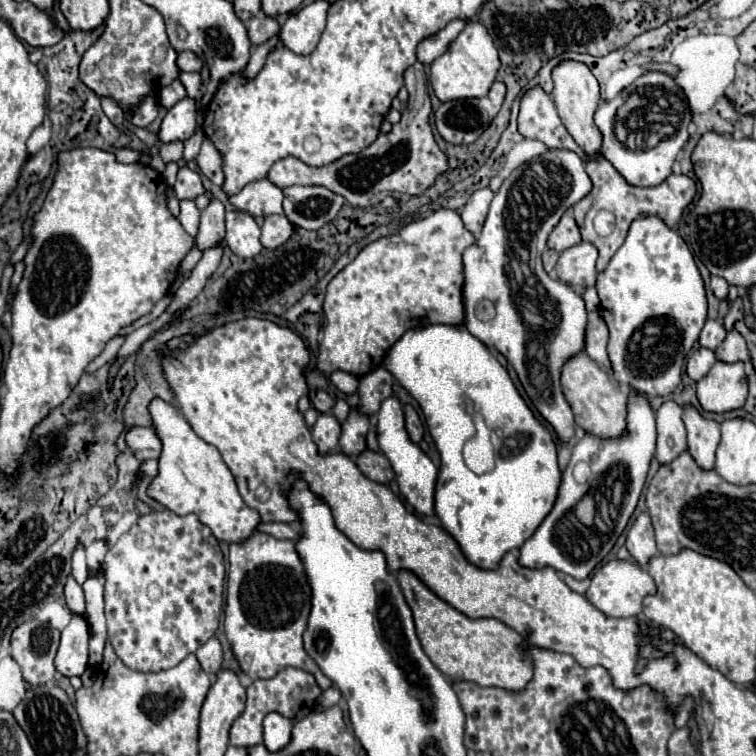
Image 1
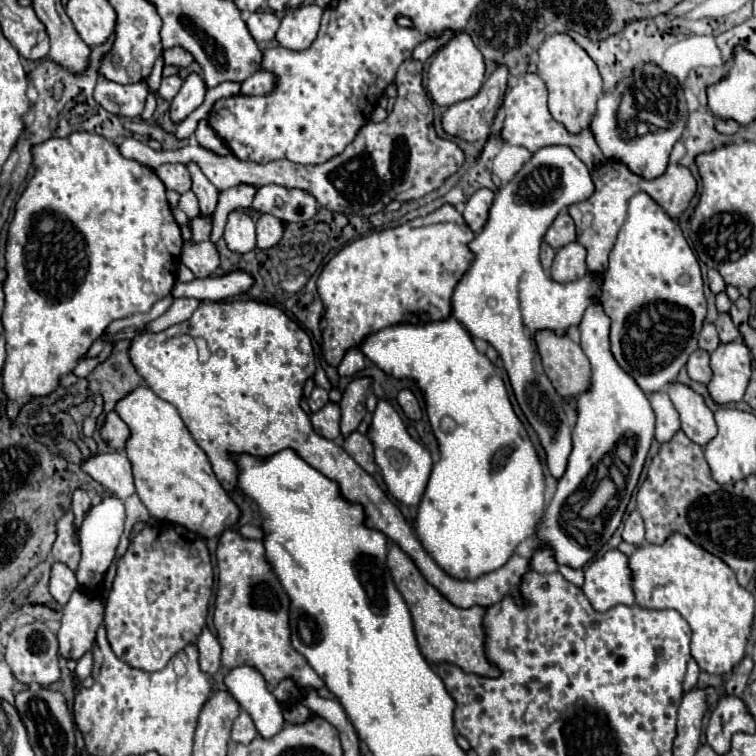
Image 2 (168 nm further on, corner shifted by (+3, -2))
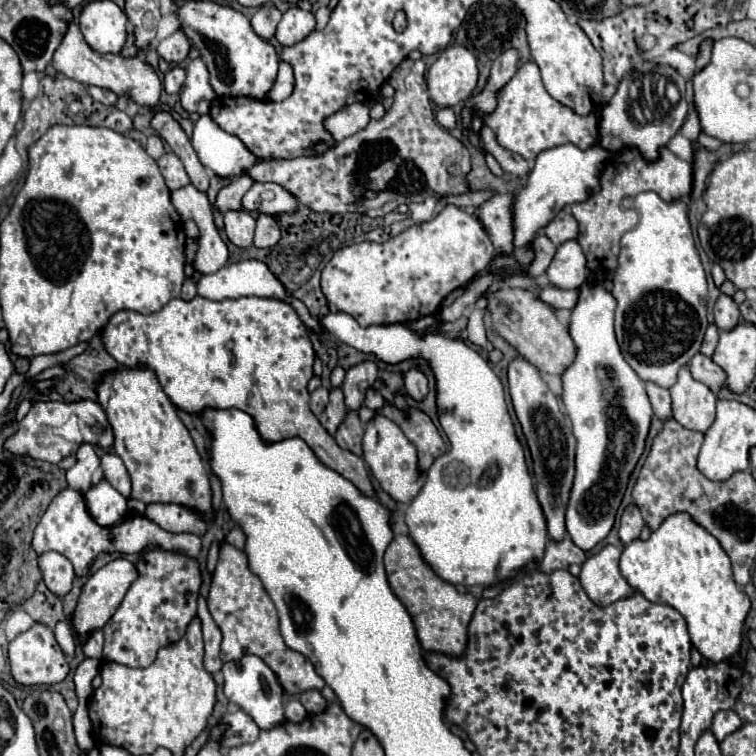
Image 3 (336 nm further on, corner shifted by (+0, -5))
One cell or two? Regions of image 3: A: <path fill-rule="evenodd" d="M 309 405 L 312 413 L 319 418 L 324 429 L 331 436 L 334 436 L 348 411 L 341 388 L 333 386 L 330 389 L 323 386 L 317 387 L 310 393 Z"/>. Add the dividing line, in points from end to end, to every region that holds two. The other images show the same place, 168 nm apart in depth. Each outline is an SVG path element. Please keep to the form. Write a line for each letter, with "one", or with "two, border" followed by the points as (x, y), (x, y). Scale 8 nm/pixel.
A: two, border (328, 389), (328, 400), (319, 418)

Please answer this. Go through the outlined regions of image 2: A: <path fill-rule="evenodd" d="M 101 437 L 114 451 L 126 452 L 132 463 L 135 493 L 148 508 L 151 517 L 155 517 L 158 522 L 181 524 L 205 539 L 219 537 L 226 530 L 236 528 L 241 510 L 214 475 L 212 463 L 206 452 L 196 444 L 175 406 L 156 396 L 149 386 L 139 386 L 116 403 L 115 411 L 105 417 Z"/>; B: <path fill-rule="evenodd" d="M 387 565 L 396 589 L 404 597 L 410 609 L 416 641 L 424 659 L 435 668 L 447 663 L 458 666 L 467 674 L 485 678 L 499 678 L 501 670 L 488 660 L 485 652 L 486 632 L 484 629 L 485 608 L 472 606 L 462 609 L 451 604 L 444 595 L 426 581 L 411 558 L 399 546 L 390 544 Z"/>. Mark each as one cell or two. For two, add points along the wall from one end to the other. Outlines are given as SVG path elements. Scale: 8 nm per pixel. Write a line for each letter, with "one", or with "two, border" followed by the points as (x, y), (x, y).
A: two, border (114, 411), (128, 426), (130, 432), (124, 447), (125, 450)
B: one

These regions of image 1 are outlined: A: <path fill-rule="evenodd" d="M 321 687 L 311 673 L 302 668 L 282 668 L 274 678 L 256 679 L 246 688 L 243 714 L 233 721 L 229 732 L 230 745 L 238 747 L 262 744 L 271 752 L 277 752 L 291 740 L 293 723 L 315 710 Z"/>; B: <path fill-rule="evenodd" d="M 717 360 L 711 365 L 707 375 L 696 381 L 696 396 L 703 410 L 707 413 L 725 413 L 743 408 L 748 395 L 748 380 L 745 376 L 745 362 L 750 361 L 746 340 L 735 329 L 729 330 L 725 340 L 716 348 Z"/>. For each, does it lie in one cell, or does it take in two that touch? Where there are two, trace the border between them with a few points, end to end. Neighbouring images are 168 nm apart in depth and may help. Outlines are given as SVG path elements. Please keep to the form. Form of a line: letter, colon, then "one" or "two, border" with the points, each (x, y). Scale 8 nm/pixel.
A: two, border (292, 723), (281, 713), (270, 711), (262, 719), (263, 742)
B: two, border (717, 360), (740, 360), (743, 363)

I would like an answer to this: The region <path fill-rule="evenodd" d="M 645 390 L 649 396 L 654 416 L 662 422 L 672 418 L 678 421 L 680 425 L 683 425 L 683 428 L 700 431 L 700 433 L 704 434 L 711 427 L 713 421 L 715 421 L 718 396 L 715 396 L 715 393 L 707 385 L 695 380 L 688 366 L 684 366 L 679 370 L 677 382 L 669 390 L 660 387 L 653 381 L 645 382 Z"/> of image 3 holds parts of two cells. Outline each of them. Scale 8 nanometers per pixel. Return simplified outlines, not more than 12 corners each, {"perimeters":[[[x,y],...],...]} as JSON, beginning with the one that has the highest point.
{"perimeters":[[[688,366],[669,388],[672,419],[706,433],[718,396]],[[645,382],[654,416],[664,422],[672,418],[667,388]]]}

